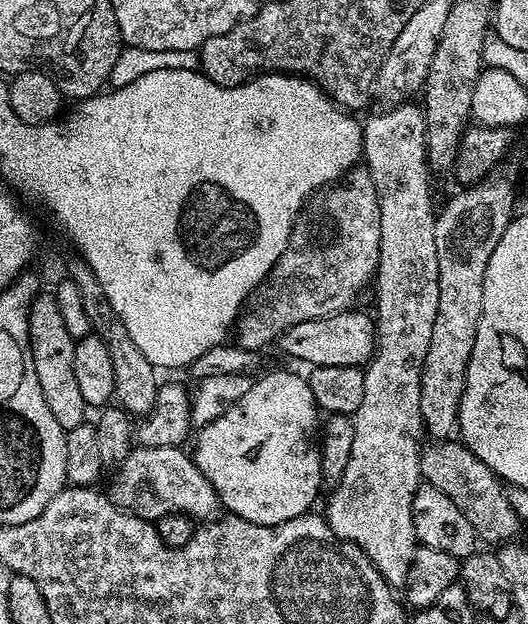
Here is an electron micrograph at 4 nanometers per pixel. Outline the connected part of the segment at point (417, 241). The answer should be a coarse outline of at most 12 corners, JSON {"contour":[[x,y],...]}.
{"contour":[[427,121],[361,125],[375,351],[325,516],[406,586],[439,272]]}

